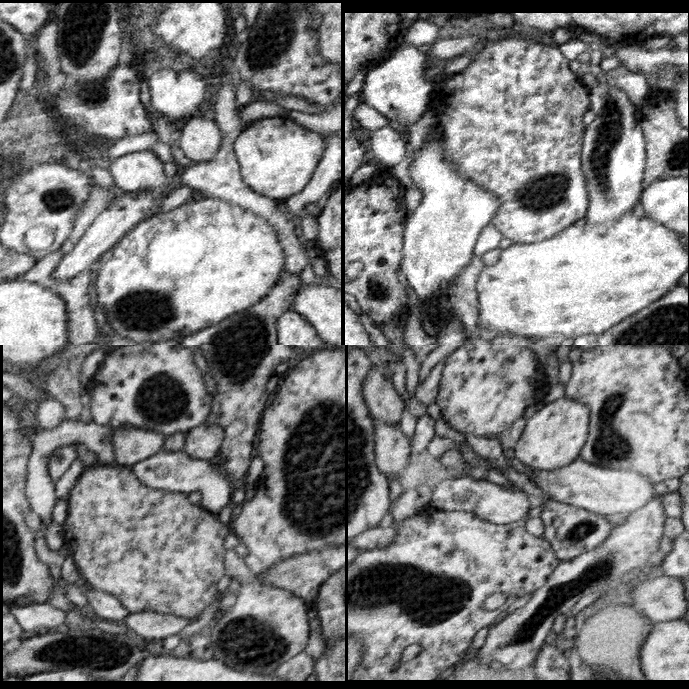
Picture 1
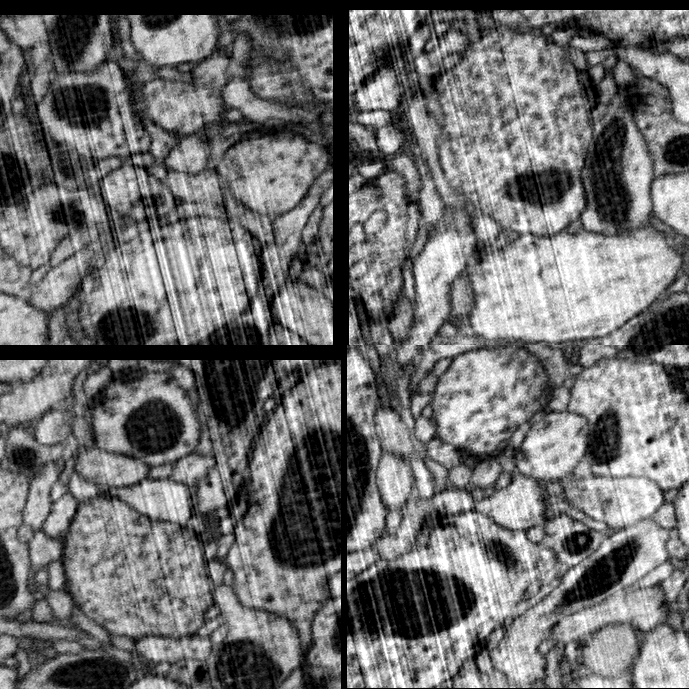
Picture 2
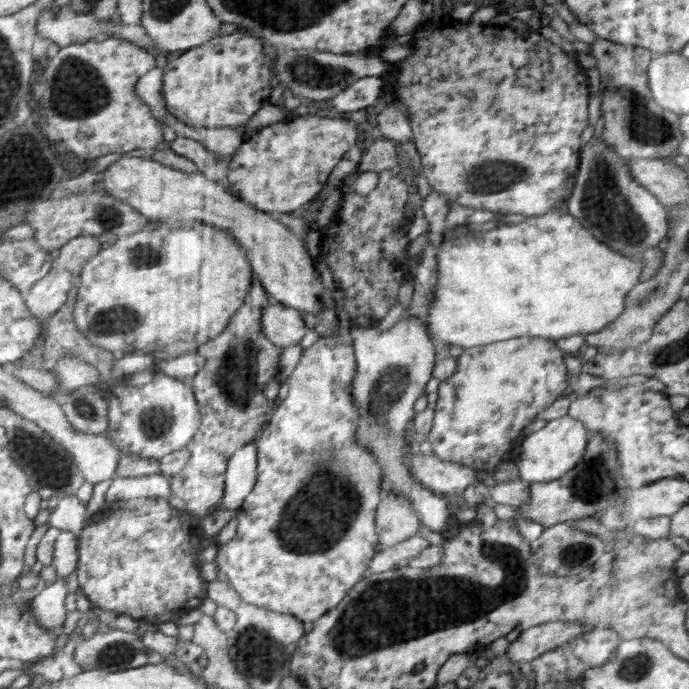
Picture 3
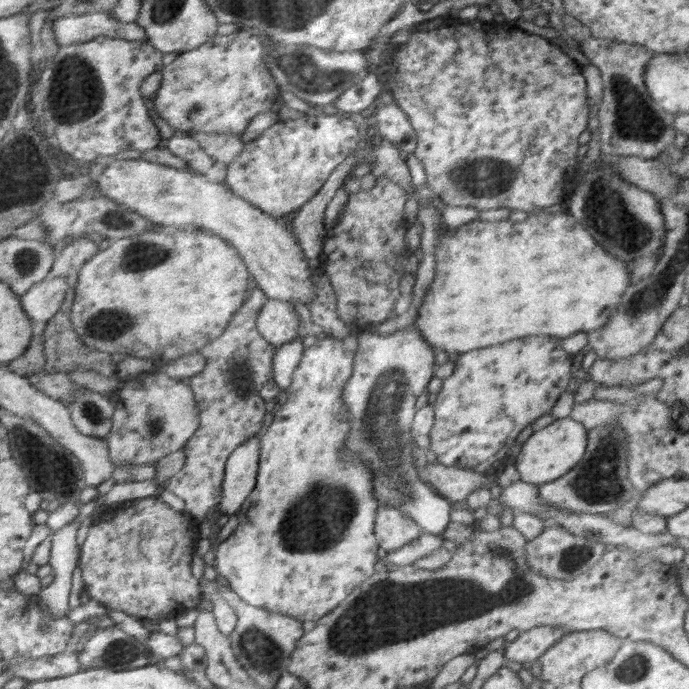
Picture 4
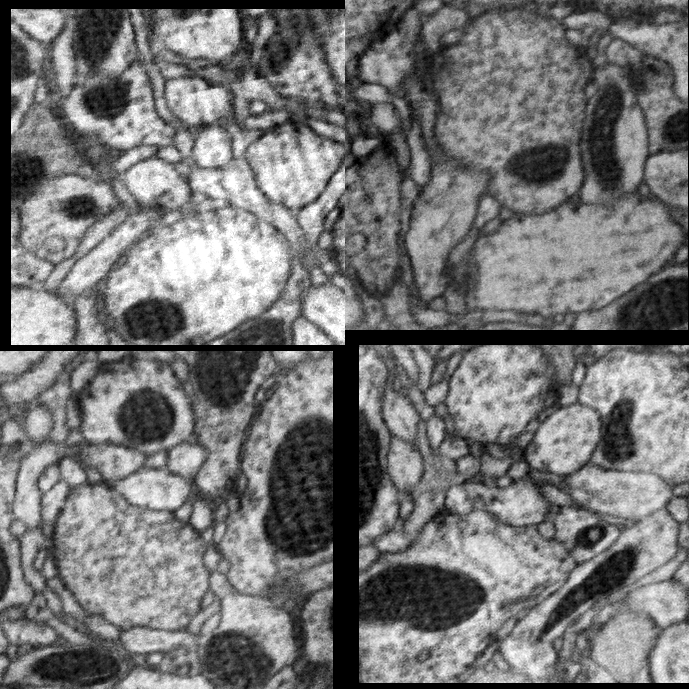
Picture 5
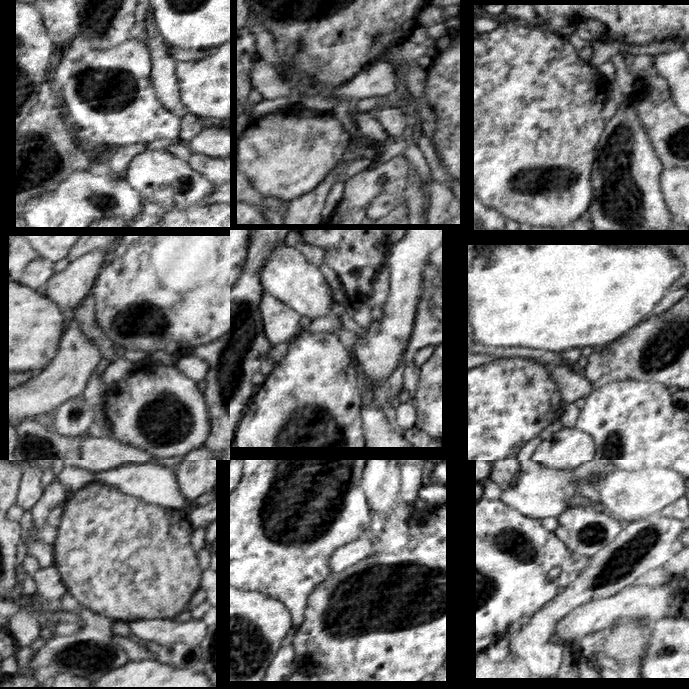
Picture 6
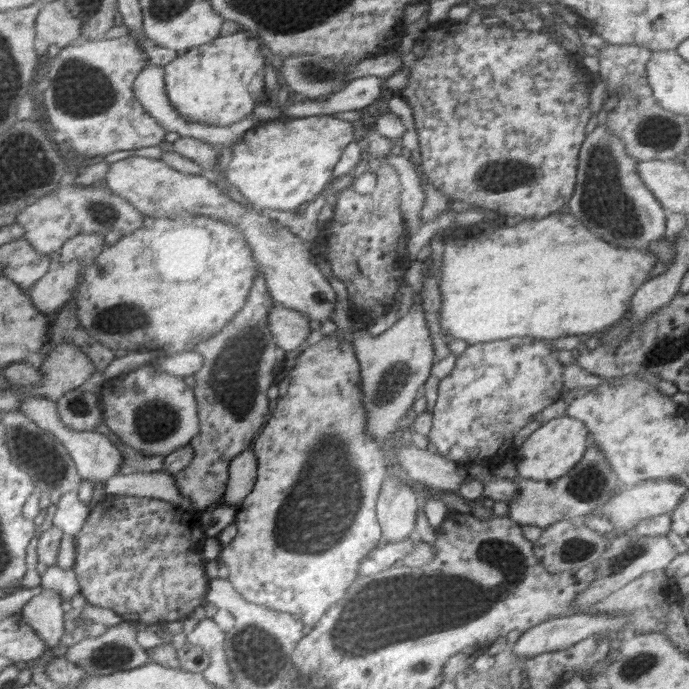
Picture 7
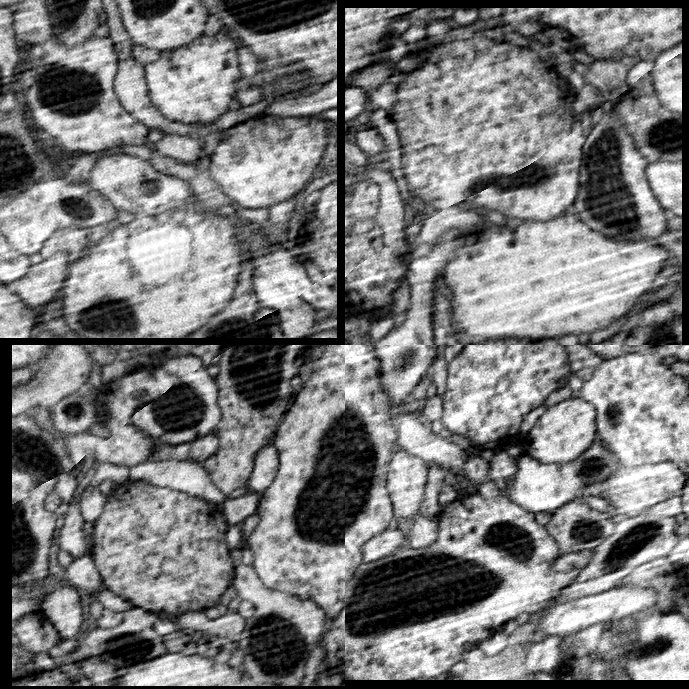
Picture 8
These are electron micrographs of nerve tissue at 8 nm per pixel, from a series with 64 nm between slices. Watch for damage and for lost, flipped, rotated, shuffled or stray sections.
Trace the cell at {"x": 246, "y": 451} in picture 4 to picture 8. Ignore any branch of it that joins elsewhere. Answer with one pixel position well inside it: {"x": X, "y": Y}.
{"x": 267, "y": 471}

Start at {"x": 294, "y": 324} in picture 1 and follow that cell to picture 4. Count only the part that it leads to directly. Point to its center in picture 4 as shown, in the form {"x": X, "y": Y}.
{"x": 278, "y": 323}

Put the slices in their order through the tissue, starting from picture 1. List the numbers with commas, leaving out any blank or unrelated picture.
1, 5, 2, 6, 8, 7, 3, 4

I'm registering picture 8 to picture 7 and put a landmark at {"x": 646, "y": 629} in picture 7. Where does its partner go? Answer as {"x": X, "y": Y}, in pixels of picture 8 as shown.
{"x": 656, "y": 612}

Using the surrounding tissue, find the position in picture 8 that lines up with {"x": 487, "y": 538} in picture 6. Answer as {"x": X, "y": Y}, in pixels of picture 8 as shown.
{"x": 480, "y": 532}

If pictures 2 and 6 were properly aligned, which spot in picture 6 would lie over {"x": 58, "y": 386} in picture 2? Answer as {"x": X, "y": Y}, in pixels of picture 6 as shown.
{"x": 70, "y": 377}

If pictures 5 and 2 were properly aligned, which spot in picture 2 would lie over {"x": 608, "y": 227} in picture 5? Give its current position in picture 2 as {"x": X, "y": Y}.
{"x": 613, "y": 252}

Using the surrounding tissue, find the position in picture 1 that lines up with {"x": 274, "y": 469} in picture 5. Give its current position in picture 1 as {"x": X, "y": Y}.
{"x": 288, "y": 454}

